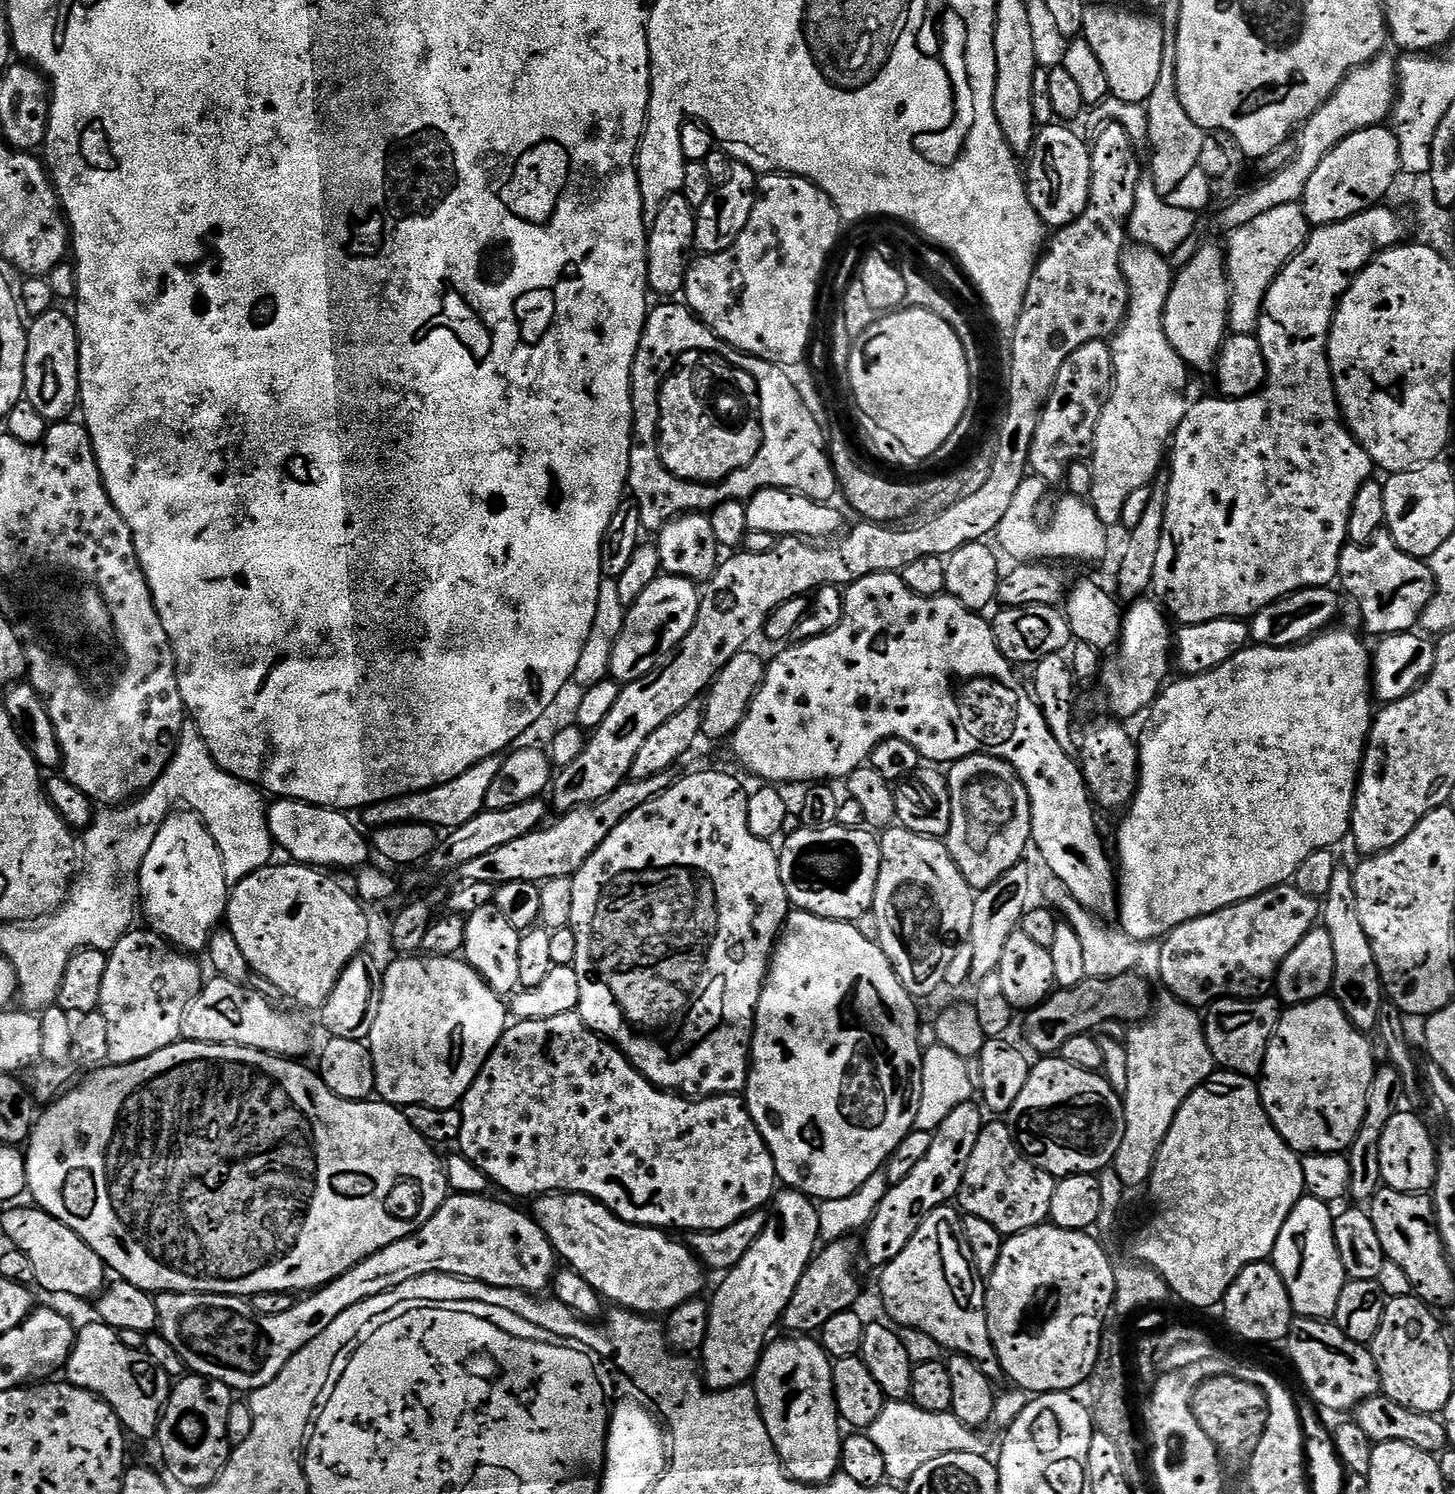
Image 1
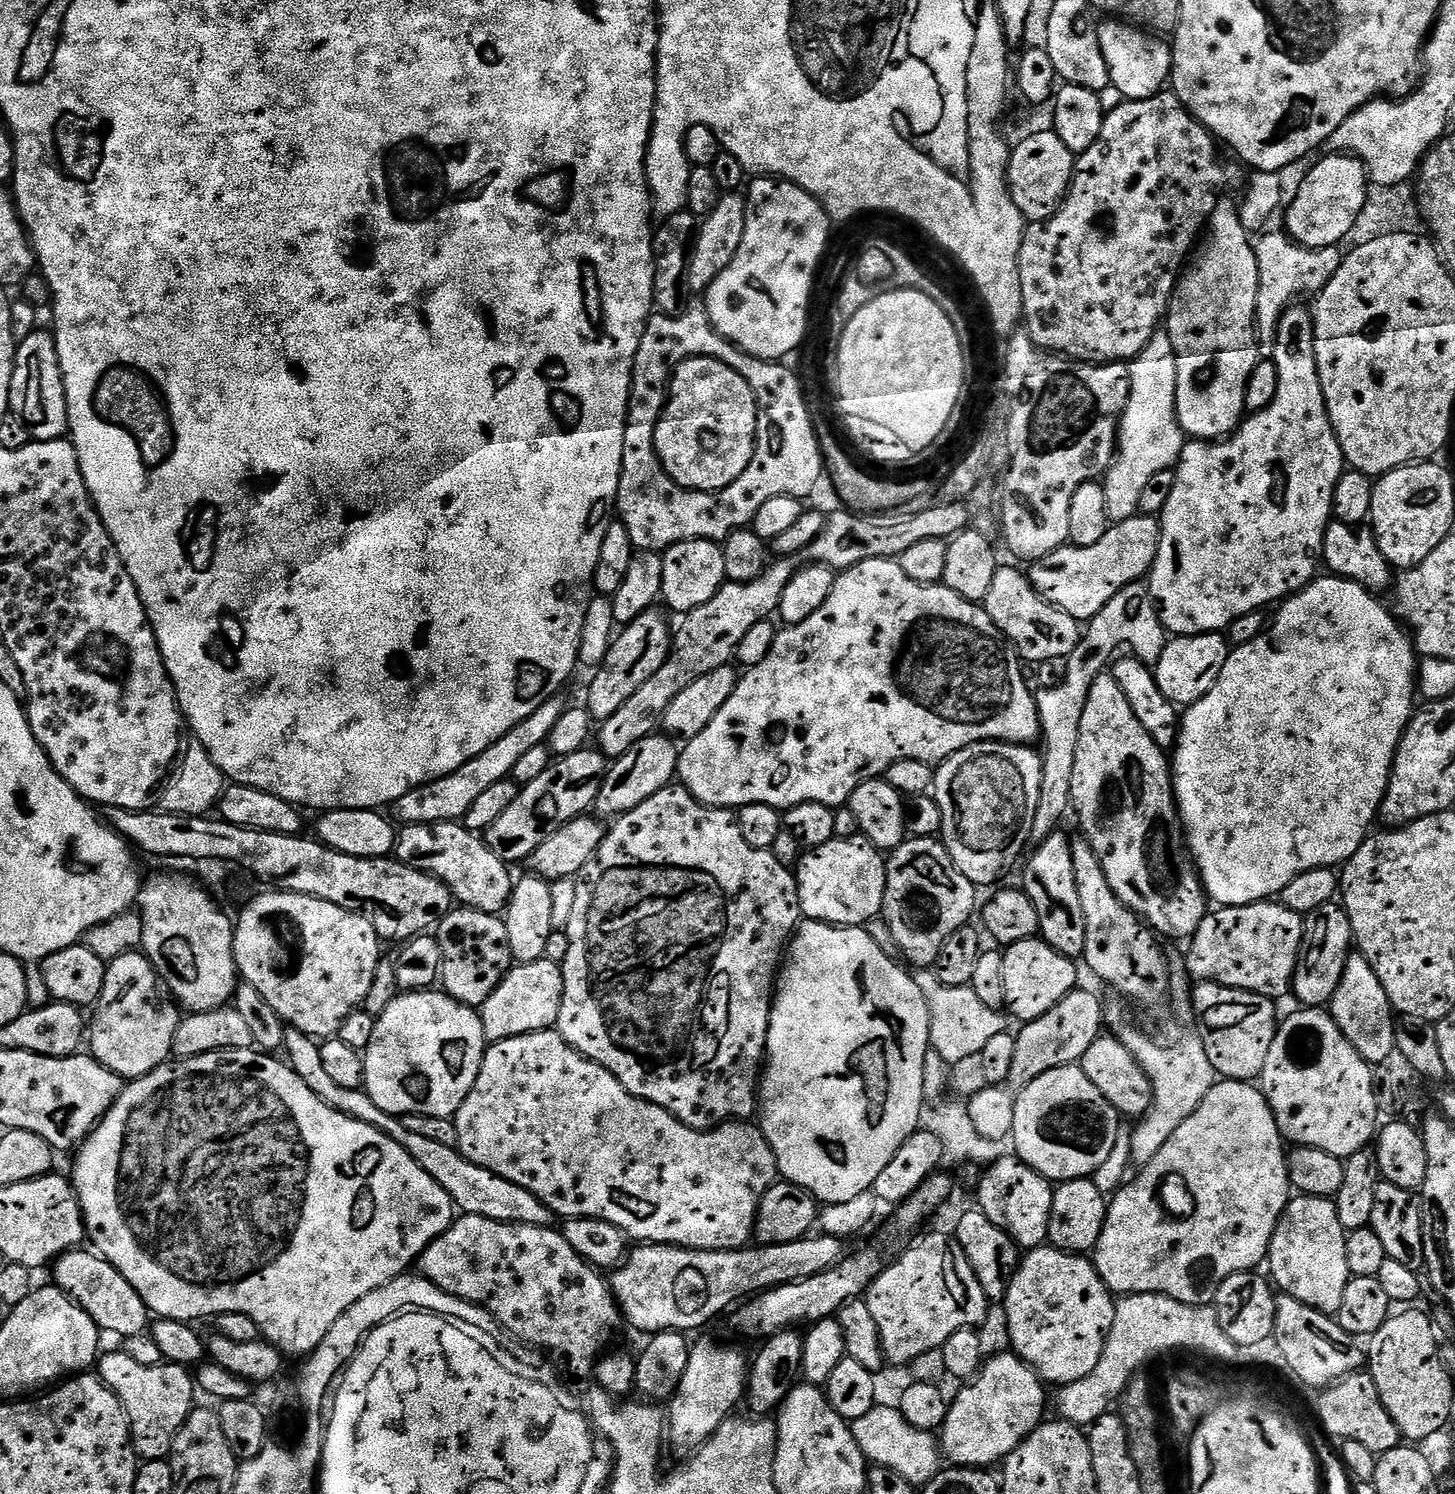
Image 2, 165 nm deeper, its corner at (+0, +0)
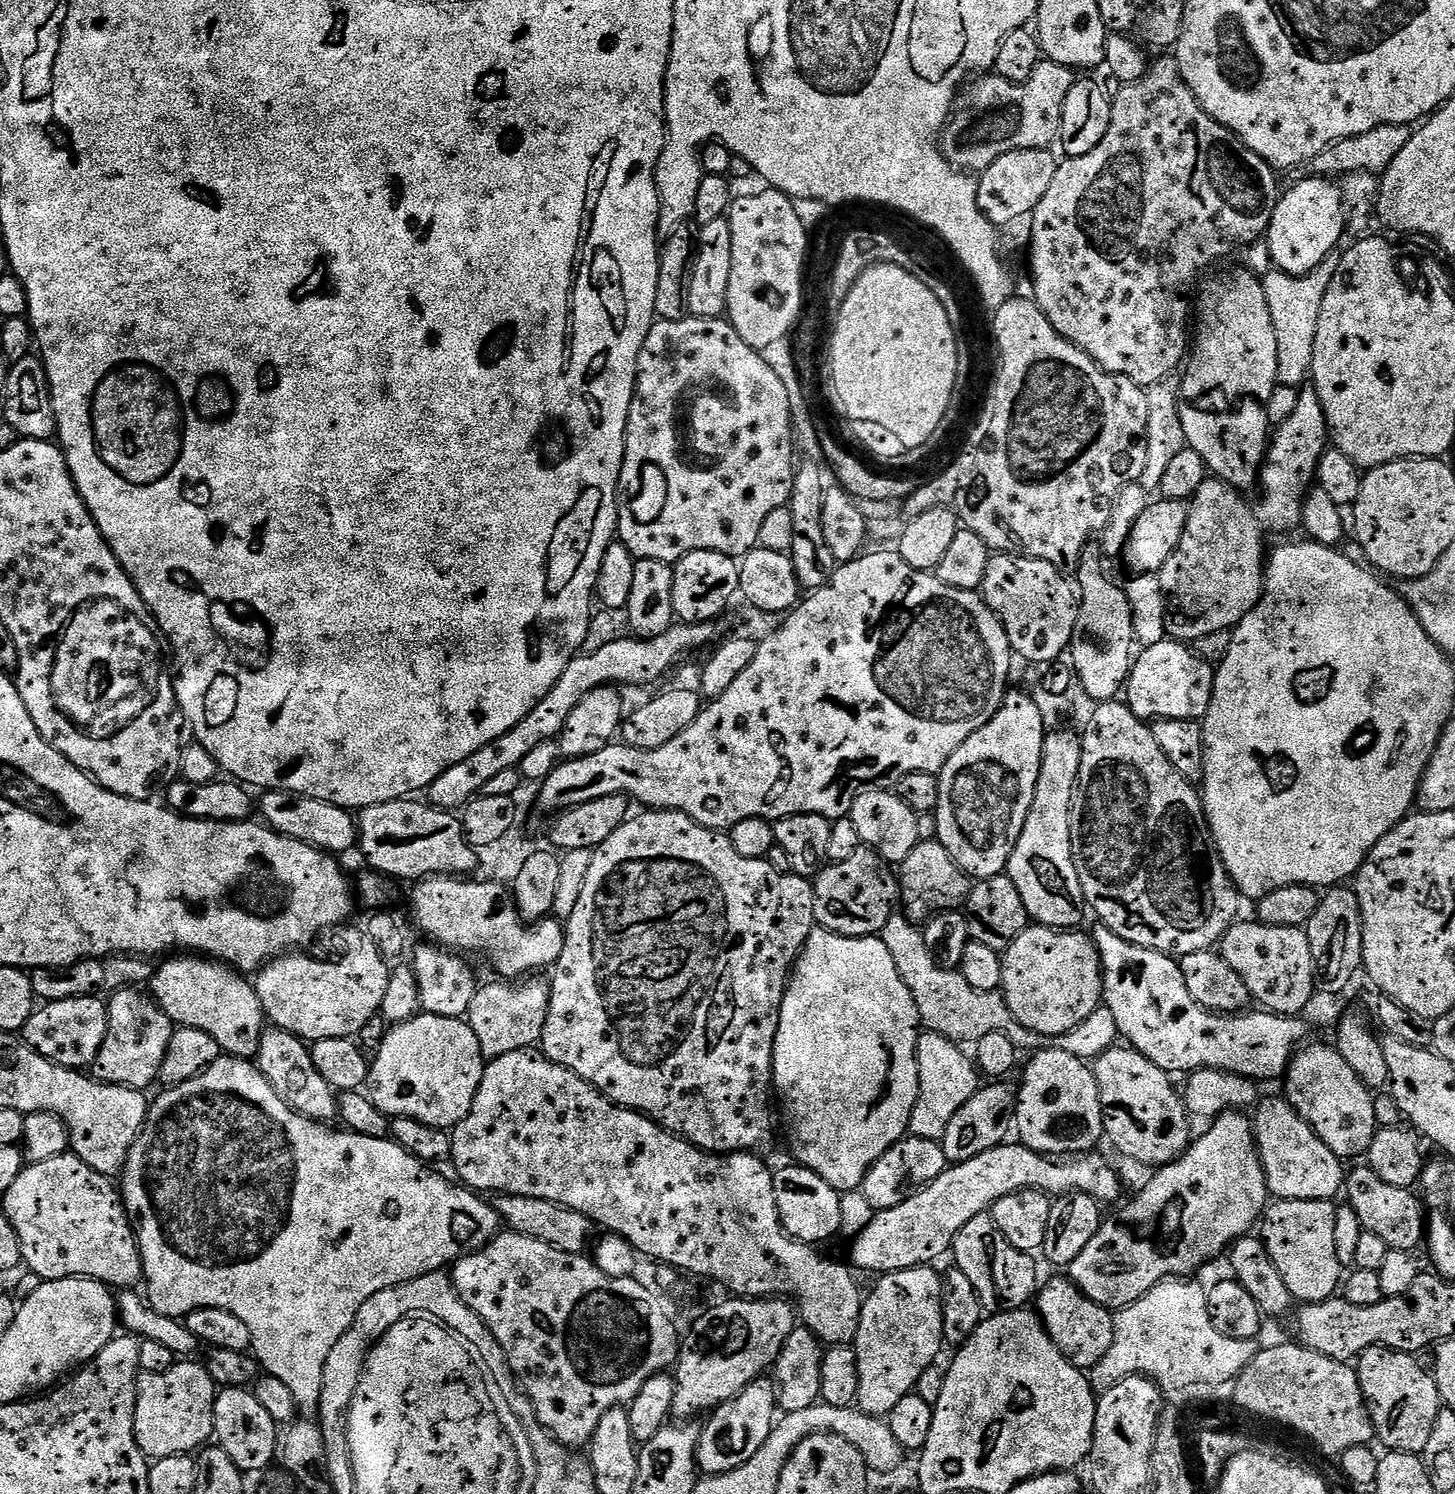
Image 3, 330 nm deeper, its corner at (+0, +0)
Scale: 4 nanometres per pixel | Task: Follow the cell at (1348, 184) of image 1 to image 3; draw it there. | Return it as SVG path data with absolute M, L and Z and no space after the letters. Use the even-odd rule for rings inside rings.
M1328 178L1303 180L1285 193L1277 199L1266 239L1273 265L1281 272L1301 276L1337 251L1339 240L1346 232L1344 199L1340 197L1339 187Z

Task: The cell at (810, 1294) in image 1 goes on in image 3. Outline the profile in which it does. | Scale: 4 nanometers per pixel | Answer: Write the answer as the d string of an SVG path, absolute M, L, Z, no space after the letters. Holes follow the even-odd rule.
M761 1378L750 1382L750 1386L742 1389L734 1398L717 1406L705 1419L708 1421L703 1421L696 1451L697 1469L704 1476L717 1476L750 1462L750 1458L762 1450L762 1442L770 1438L777 1419L778 1389L775 1379Z

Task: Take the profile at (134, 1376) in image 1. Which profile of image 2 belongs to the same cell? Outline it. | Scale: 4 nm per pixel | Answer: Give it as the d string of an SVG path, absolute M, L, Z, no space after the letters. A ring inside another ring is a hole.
M122 1350L106 1352L99 1357L98 1375L124 1403L128 1421L132 1424L132 1442L137 1457L141 1461L165 1459L172 1451L178 1430L182 1430L197 1403L198 1388L193 1373L182 1364L161 1362L146 1366L142 1362L134 1362L134 1358Z

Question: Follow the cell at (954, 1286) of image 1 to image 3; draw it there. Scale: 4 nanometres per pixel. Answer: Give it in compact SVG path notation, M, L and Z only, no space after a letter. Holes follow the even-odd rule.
M932 1266L922 1268L911 1268L910 1270L898 1270L897 1272L885 1272L879 1277L880 1280L872 1288L872 1293L863 1297L864 1305L860 1311L860 1321L858 1322L858 1330L856 1331L856 1339L854 1347L856 1349L856 1357L858 1358L858 1376L860 1382L860 1390L856 1404L860 1411L868 1412L872 1416L881 1418L887 1417L890 1410L894 1410L894 1406L898 1406L898 1402L902 1402L902 1398L913 1395L918 1378L922 1378L922 1370L933 1367L937 1363L936 1355L939 1354L940 1348L945 1347L944 1331L942 1330L942 1318L944 1317L944 1281L945 1277L936 1273L937 1269Z

